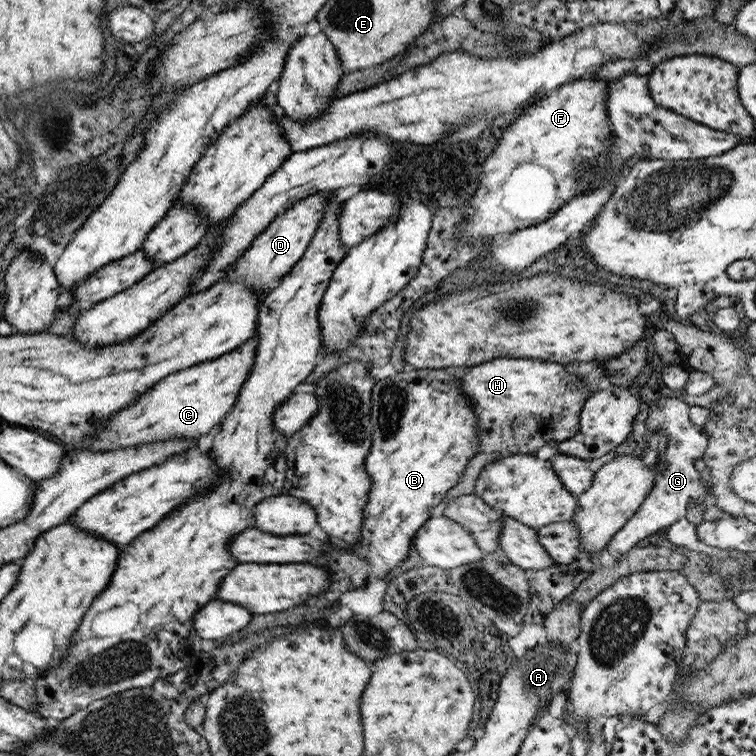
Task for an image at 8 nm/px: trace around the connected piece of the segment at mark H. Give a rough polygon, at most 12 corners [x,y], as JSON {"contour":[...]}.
{"contour":[[498,357],[460,392],[480,453],[574,437],[594,390],[566,365]]}

